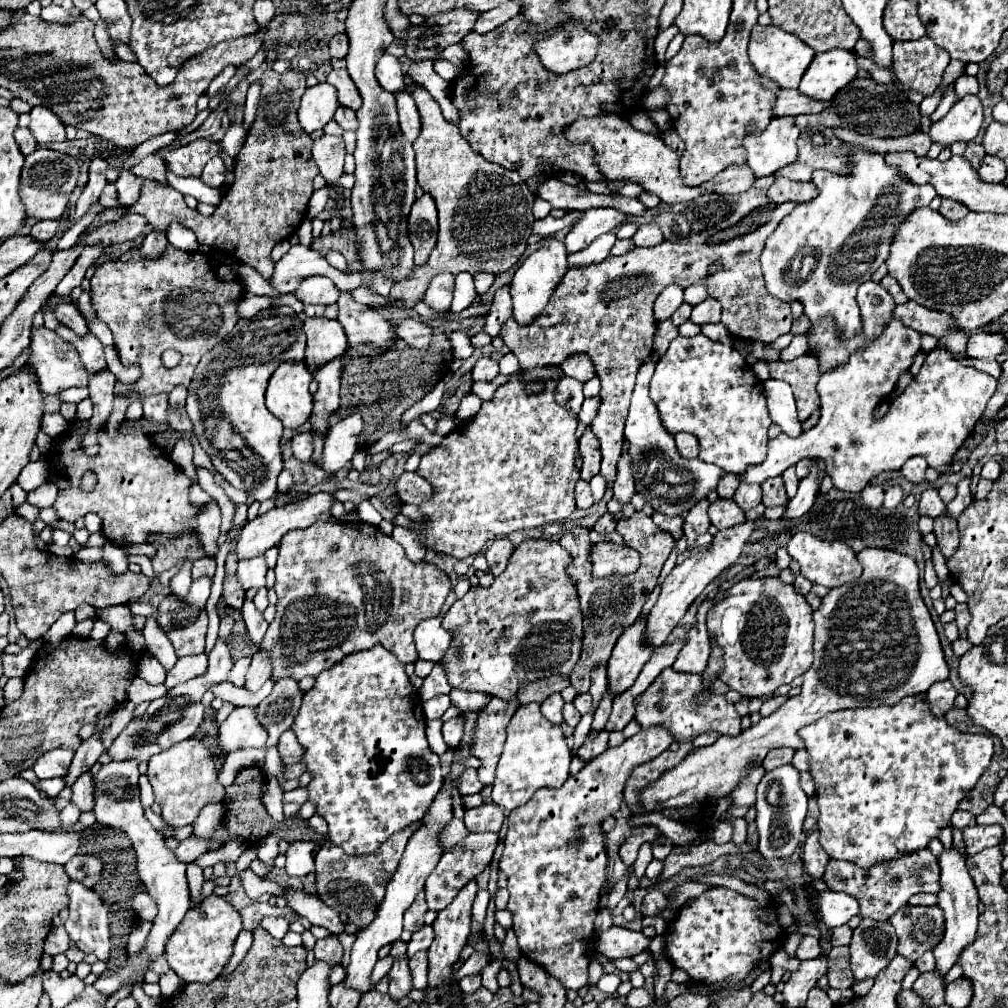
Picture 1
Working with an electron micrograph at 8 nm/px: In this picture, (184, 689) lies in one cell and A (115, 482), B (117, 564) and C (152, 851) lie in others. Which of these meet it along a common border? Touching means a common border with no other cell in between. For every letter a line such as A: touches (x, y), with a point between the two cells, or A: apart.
A: apart
B: apart
C: touches (126, 760)

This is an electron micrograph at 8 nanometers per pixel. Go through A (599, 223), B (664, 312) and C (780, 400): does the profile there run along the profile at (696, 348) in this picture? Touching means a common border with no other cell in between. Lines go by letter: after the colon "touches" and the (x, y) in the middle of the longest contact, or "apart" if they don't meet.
A: apart
B: apart
C: touches (766, 403)

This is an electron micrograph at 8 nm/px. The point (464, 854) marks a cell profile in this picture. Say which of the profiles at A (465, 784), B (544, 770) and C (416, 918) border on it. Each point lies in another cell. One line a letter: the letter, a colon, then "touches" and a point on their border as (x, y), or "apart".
A: apart
B: apart
C: touches (426, 899)

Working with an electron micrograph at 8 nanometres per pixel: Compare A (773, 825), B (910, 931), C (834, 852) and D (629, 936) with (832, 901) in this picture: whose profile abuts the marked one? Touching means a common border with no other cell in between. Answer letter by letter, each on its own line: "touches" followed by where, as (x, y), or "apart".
A: apart
B: apart
C: apart
D: apart

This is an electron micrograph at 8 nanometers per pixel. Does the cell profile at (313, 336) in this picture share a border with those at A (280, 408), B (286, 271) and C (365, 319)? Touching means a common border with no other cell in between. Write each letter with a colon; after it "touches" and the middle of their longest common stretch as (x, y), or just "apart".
A: touches (307, 368)
B: apart
C: touches (344, 331)

